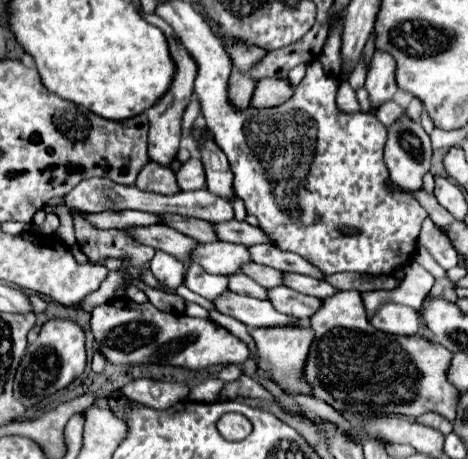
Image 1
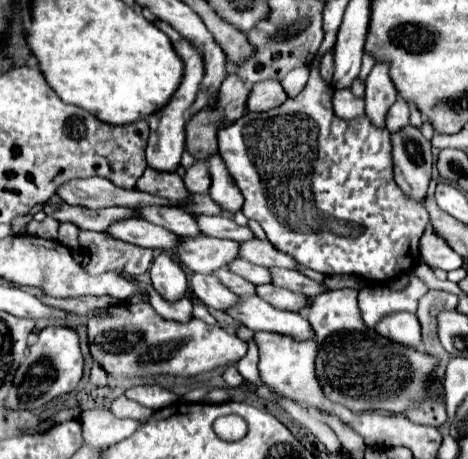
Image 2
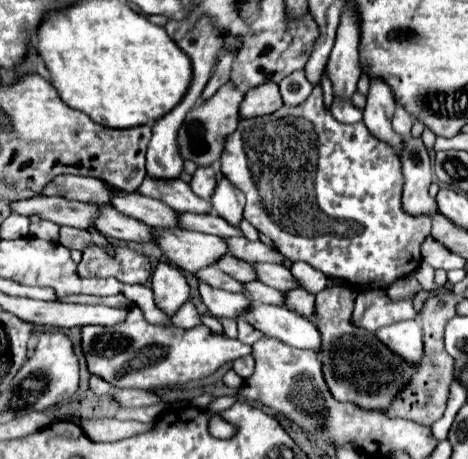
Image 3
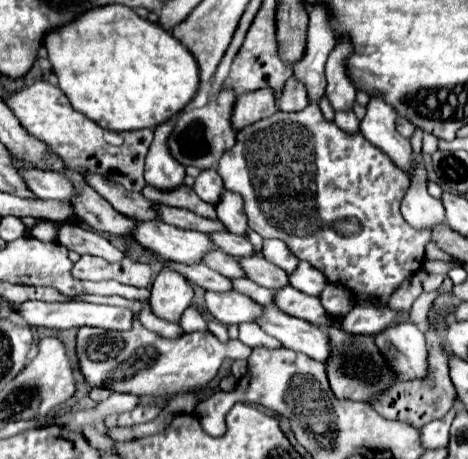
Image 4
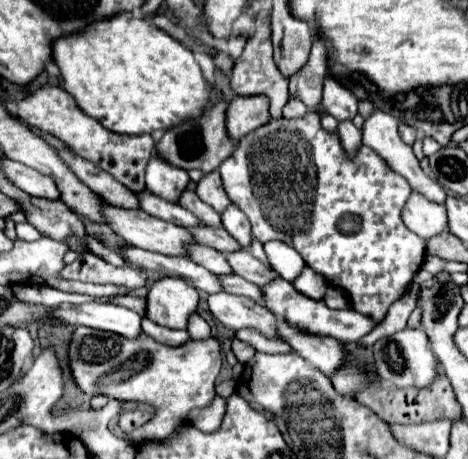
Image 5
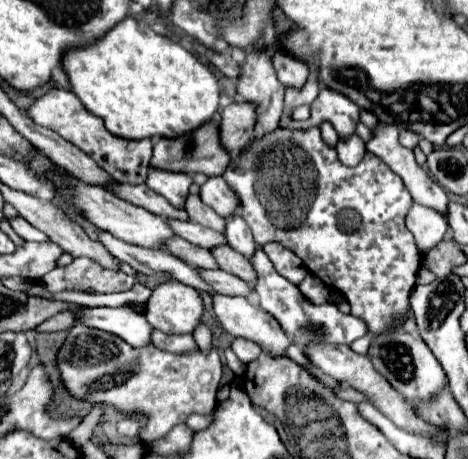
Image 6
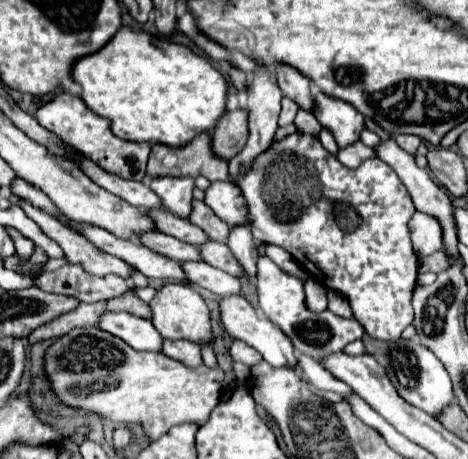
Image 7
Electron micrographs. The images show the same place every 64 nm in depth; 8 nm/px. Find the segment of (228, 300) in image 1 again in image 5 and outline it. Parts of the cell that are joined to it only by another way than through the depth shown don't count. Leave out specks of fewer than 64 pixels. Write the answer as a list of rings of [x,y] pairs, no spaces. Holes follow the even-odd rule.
[[[280,316],[276,320],[276,332],[286,344],[292,346],[296,354],[304,356],[308,364],[320,368],[328,376],[332,376],[332,372],[336,372],[336,368],[340,368],[340,364],[344,362],[346,348],[330,336],[314,336],[310,332],[304,332],[302,328],[288,324]]]

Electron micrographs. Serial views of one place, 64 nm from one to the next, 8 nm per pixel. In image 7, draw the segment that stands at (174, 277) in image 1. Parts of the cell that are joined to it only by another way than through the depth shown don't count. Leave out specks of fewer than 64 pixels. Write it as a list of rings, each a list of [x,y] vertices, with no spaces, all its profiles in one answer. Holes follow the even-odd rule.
[[[166,284],[162,286],[156,296],[150,300],[150,310],[152,310],[152,318],[150,322],[154,324],[154,328],[170,340],[192,340],[196,344],[202,344],[202,340],[212,340],[212,330],[210,330],[210,312],[206,302],[202,300],[202,296],[186,284]]]

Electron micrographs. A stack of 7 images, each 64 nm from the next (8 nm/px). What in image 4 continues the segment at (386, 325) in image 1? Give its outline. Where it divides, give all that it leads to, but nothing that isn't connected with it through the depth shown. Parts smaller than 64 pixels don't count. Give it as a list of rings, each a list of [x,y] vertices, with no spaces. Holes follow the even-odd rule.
[[[404,322],[392,328],[386,328],[378,334],[376,346],[384,352],[390,368],[396,372],[398,380],[412,380],[420,378],[428,372],[426,358],[428,346],[424,340],[424,332],[412,324]]]

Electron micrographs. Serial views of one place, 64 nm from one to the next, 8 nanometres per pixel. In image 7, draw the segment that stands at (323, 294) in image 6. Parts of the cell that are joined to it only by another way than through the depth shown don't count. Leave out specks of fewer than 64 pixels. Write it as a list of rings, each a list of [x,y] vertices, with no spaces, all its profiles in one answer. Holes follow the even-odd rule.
[[[308,278],[304,282],[304,292],[306,292],[306,304],[312,312],[322,312],[326,308],[326,292],[328,288],[324,288],[320,282]]]

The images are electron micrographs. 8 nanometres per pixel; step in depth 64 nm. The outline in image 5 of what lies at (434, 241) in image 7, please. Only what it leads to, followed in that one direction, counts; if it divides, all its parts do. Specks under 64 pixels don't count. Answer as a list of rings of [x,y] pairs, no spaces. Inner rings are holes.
[[[412,190],[402,208],[402,220],[412,232],[424,236],[426,240],[436,236],[436,232],[442,232],[448,224],[444,204],[436,204],[416,190]]]

